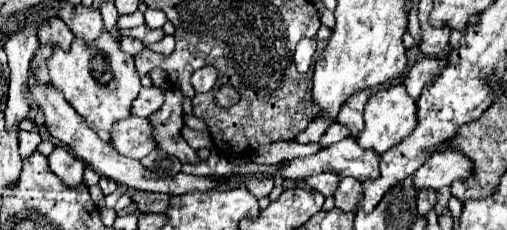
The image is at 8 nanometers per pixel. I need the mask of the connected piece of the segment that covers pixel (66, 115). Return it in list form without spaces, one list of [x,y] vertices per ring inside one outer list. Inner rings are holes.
[[[30,60],[30,70],[28,70],[28,94],[32,96],[32,100],[36,102],[36,106],[40,106],[40,110],[44,112],[44,126],[46,130],[56,138],[60,140],[62,144],[66,144],[74,156],[78,156],[80,160],[84,160],[92,170],[96,170],[100,176],[104,178],[110,178],[118,184],[126,184],[128,188],[134,188],[134,190],[144,190],[144,192],[162,192],[162,194],[186,194],[186,192],[192,192],[192,190],[212,190],[212,188],[218,188],[218,184],[208,178],[208,176],[190,176],[190,174],[182,174],[178,172],[176,176],[156,176],[154,172],[146,170],[140,160],[134,160],[134,158],[126,158],[126,156],[120,156],[118,152],[114,152],[114,148],[110,144],[104,144],[104,140],[100,140],[96,136],[96,132],[92,132],[88,128],[88,124],[80,118],[80,114],[64,100],[64,94],[60,90],[56,90],[50,82],[40,82],[36,78],[36,72],[38,72],[38,66],[34,60]]]

